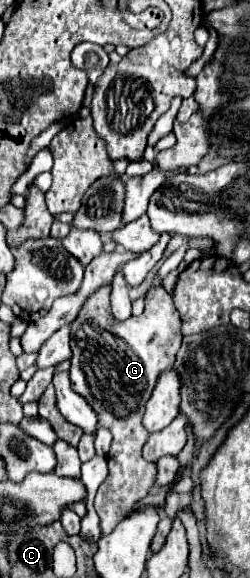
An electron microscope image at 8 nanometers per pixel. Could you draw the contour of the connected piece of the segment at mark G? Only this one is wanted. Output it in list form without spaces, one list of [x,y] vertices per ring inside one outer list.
[[[102,287],[88,297],[72,323],[72,339],[88,341],[70,343],[72,387],[90,403],[90,407],[94,407],[98,425],[106,427],[114,437],[108,451],[108,477],[94,499],[102,535],[114,531],[114,527],[126,517],[126,511],[130,511],[134,503],[142,501],[156,481],[156,463],[142,459],[142,445],[148,439],[148,431],[142,427],[142,411],[158,375],[170,369],[182,343],[182,319],[170,293],[164,287],[156,287],[146,293],[144,301],[141,315],[117,321],[114,315],[110,315],[110,287]]]

